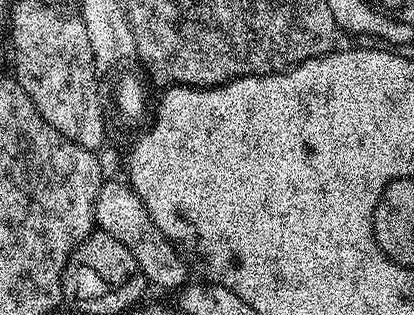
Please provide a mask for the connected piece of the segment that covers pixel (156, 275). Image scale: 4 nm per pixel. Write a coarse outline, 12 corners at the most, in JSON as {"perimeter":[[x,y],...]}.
{"perimeter":[[103,180],[94,220],[147,282],[181,290],[187,262],[125,180]]}

